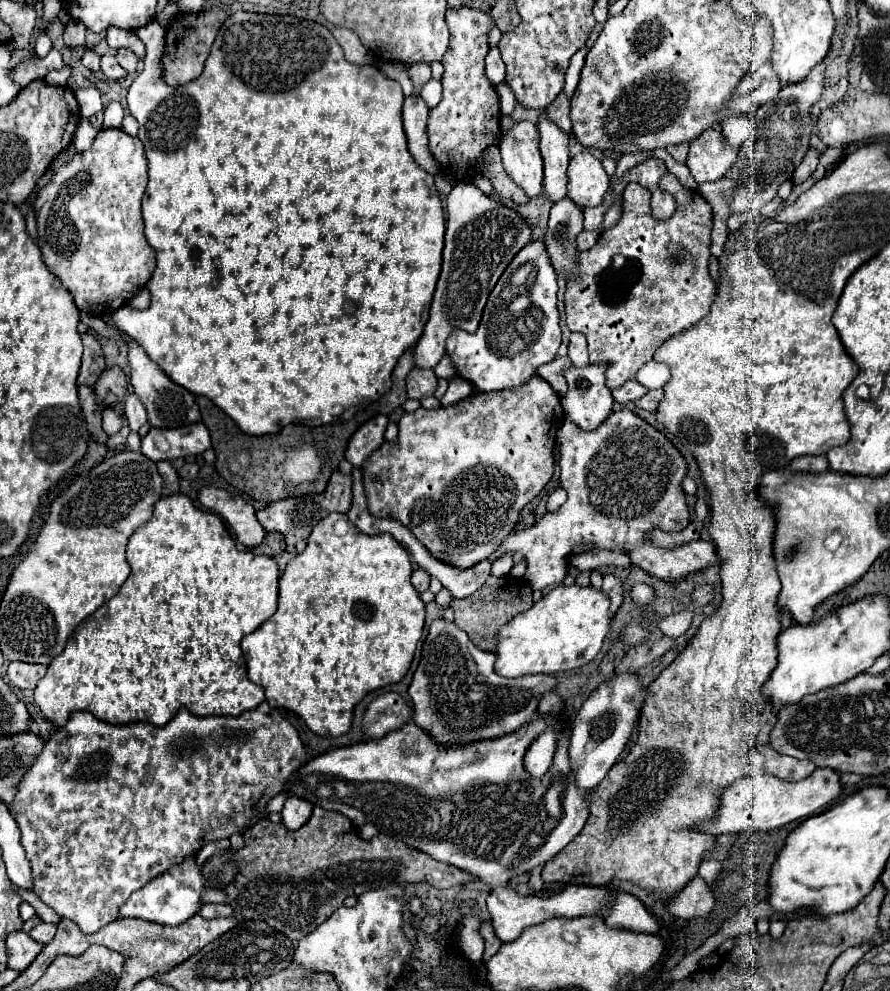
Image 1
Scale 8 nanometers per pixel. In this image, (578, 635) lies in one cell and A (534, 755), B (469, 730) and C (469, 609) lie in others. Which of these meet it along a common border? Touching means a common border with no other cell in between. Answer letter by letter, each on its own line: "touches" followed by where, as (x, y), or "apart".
A: apart
B: touches (521, 675)
C: touches (505, 623)

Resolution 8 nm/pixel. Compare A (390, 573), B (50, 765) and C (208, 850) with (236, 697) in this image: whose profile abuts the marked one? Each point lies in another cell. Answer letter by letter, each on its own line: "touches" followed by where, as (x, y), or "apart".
A: touches (254, 631)
B: touches (153, 723)
C: apart

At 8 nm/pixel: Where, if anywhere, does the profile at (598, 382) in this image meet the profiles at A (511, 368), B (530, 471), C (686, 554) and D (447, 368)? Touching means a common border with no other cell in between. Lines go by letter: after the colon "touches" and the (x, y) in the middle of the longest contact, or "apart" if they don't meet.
A: apart
B: touches (562, 408)
C: touches (585, 429)
D: apart

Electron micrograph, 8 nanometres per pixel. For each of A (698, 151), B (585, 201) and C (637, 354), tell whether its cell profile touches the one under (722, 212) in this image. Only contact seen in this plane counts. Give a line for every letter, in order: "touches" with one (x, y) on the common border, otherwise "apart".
A: touches (711, 181)
B: apart
C: touches (711, 219)

